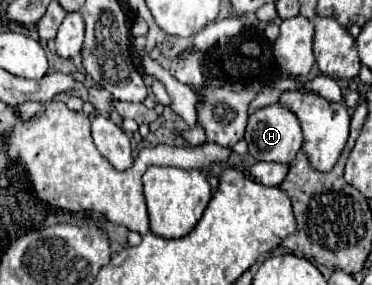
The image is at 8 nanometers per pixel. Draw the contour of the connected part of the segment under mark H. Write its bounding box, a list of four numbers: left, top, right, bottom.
[245,103,303,165]

